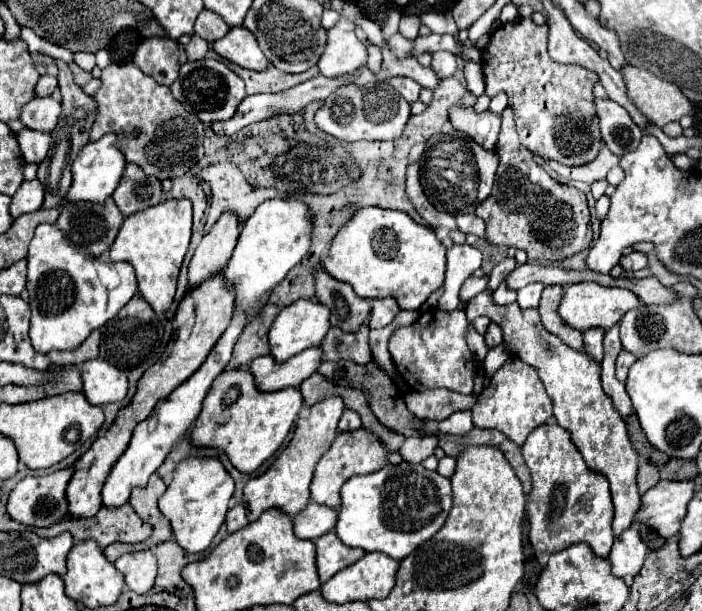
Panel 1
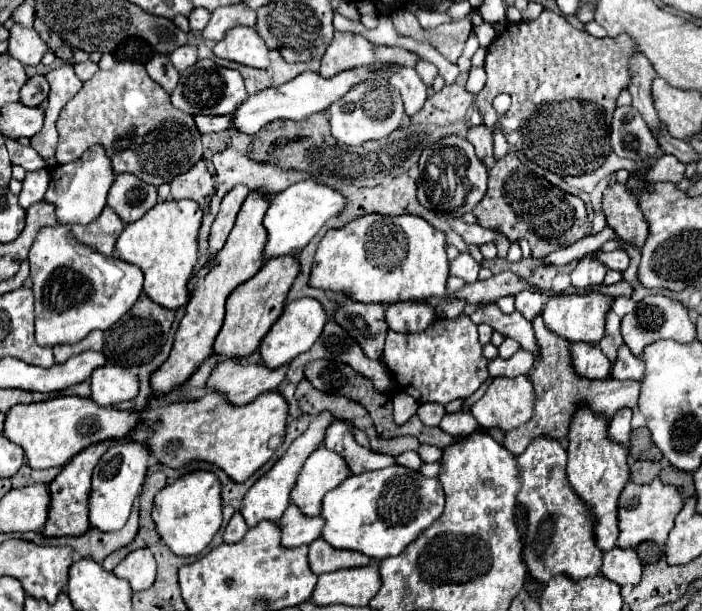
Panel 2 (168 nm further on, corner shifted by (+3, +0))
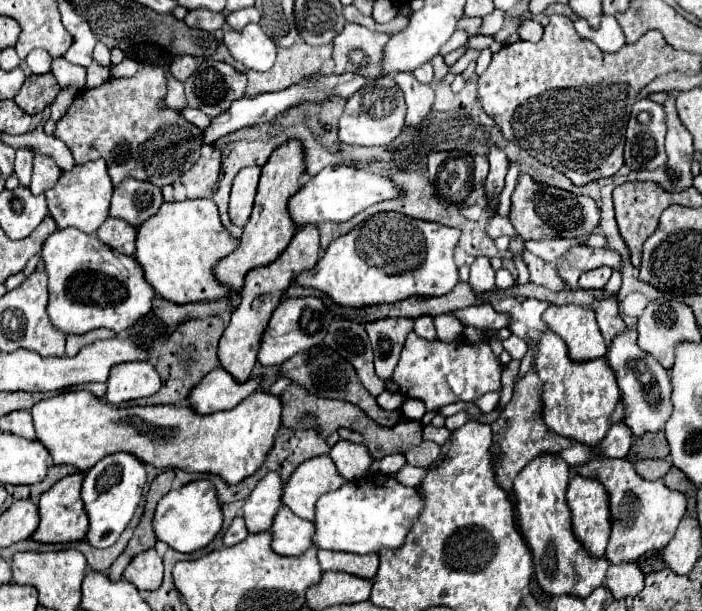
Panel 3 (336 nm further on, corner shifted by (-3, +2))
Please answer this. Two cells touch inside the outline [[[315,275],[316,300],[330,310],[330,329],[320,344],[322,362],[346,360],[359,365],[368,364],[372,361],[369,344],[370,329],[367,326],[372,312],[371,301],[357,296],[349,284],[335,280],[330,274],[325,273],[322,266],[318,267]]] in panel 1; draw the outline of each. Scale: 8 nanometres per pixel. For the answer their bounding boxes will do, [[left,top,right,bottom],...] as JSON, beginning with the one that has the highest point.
[[315,266,372,333],[322,325,372,365]]

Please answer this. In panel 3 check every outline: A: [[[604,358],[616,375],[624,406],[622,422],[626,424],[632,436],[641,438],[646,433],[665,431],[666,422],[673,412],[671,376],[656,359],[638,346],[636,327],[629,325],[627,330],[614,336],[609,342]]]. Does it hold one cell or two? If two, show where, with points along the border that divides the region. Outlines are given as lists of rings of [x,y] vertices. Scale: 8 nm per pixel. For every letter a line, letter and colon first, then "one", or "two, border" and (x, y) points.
A: one

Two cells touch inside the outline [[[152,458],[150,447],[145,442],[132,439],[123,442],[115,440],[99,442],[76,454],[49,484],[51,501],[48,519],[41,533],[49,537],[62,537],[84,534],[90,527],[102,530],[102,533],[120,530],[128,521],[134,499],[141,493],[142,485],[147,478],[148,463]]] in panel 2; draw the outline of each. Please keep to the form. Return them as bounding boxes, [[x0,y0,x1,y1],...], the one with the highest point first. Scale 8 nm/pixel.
[[88,440,153,533],[41,440,116,537]]

